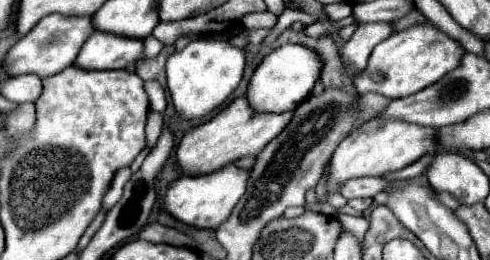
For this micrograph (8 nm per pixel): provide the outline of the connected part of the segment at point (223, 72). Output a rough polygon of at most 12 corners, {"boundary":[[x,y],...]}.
{"boundary":[[191,41],[167,61],[185,119],[205,117],[237,89],[245,51]]}

